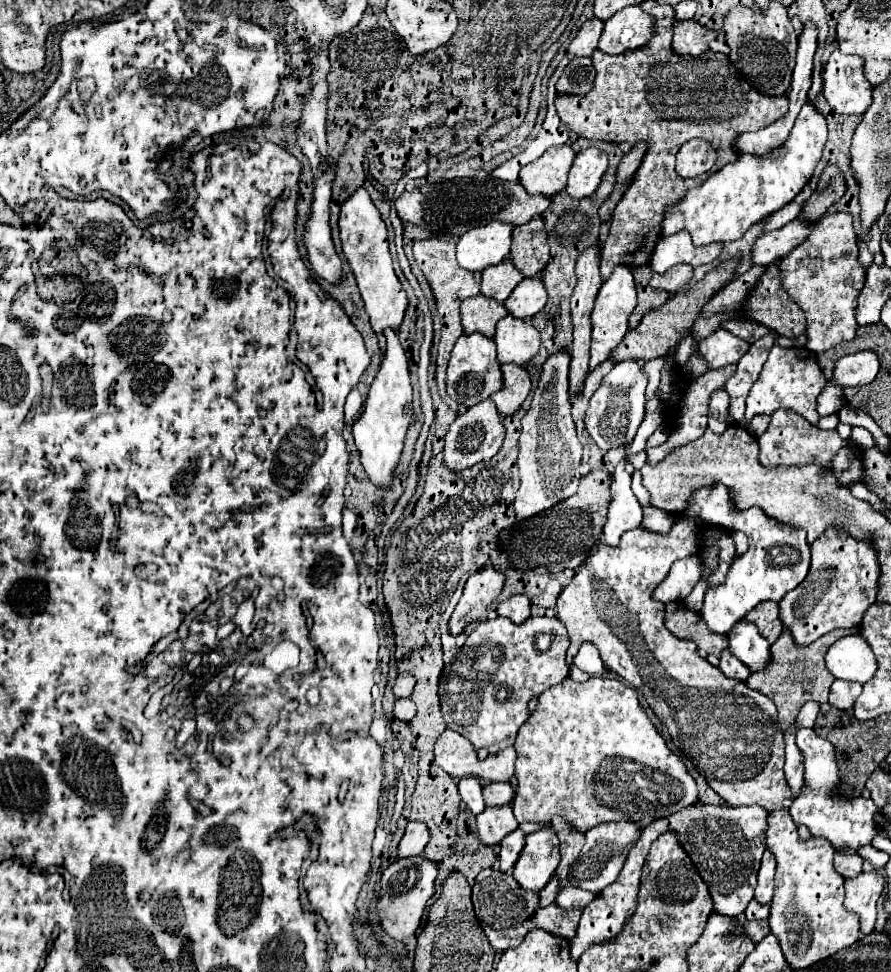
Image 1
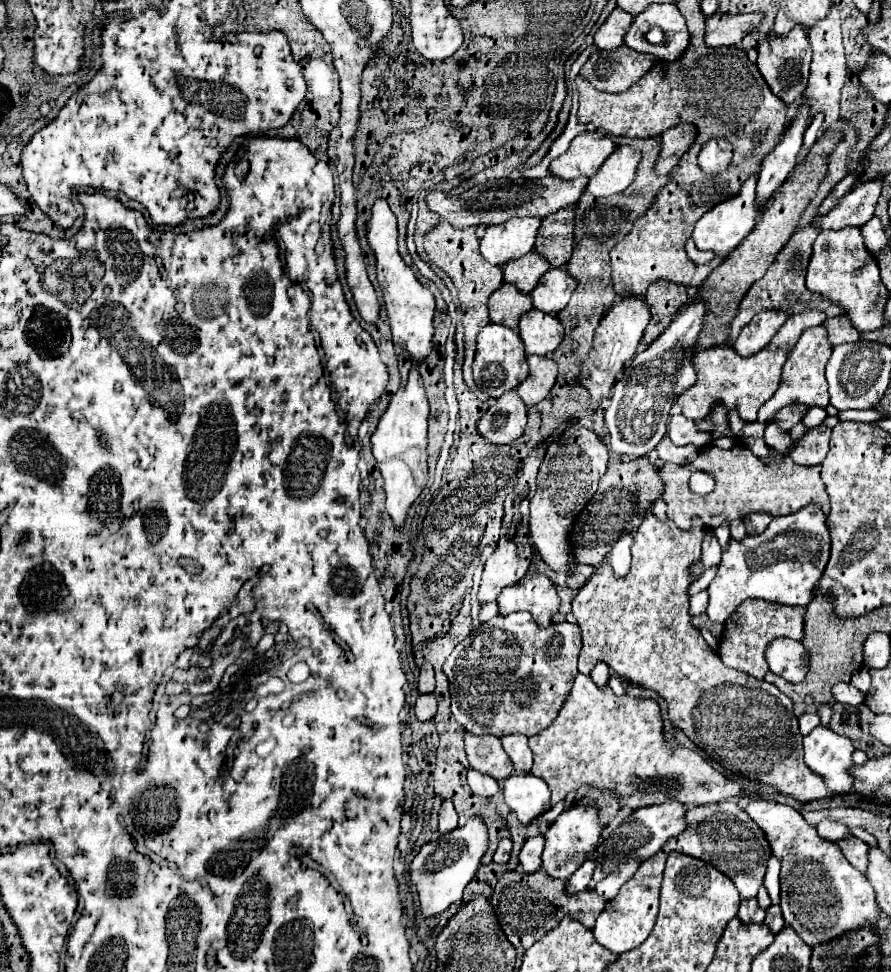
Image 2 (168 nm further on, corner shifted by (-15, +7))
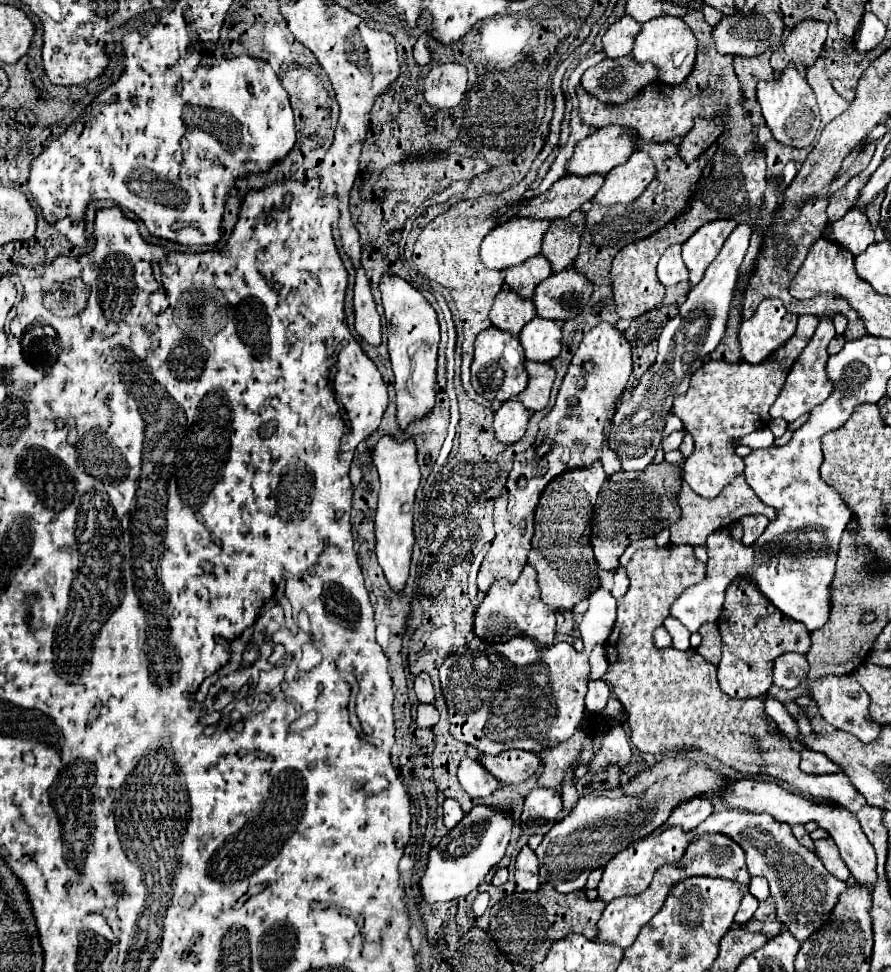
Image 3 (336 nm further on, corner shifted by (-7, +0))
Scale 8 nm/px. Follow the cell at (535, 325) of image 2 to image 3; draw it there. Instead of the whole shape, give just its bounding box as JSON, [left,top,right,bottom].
[520,317,562,361]

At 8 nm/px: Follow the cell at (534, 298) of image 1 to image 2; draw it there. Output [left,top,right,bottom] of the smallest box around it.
[530,268,576,312]

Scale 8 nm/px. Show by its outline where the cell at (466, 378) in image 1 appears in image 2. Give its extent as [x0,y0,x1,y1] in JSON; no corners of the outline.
[472,324,528,398]

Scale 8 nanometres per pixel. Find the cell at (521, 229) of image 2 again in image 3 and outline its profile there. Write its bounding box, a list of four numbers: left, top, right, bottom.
[480,217,550,269]

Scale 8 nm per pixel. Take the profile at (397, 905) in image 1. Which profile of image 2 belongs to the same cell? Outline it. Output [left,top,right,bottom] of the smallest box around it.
[410,818,486,918]

